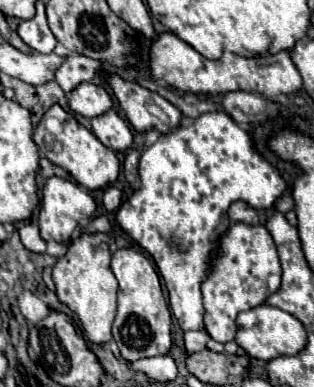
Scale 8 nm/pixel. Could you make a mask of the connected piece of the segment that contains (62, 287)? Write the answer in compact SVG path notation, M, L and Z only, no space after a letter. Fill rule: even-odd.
M108 233L76 237L68 247L66 255L54 265L52 271L60 303L64 303L72 313L76 313L86 339L96 345L104 345L112 339L110 329L116 315L118 281L110 269L110 249L108 249L110 239L112 237Z

